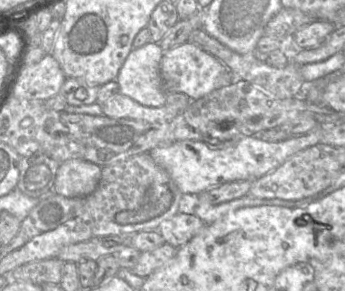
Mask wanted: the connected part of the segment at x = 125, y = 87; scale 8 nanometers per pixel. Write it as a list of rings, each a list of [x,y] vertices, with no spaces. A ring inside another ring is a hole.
[[[154,42],[132,49],[115,79],[119,93],[144,106],[165,105],[166,92],[160,76],[163,53],[159,43]]]

